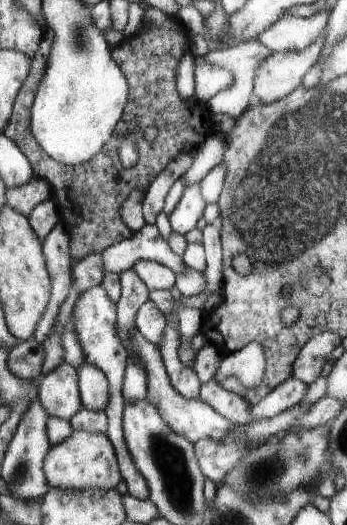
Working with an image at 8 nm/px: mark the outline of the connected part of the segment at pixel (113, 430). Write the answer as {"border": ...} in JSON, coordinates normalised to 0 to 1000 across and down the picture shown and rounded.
{"border":[[[291,545],[256,547],[256,552],[239,554],[216,573],[205,604],[207,630],[219,636],[222,651],[231,655],[242,684],[259,695],[280,699],[297,712],[305,712],[317,731],[317,770],[300,781],[311,796],[311,821],[305,830],[320,840],[334,861],[343,901],[354,918],[366,924],[372,943],[403,954],[424,954],[429,935],[415,907],[395,899],[395,890],[383,884],[383,874],[372,865],[352,810],[357,762],[352,752],[352,735],[363,710],[363,686],[369,670],[346,646],[340,625],[334,623],[334,577],[323,577],[305,552]]]}

